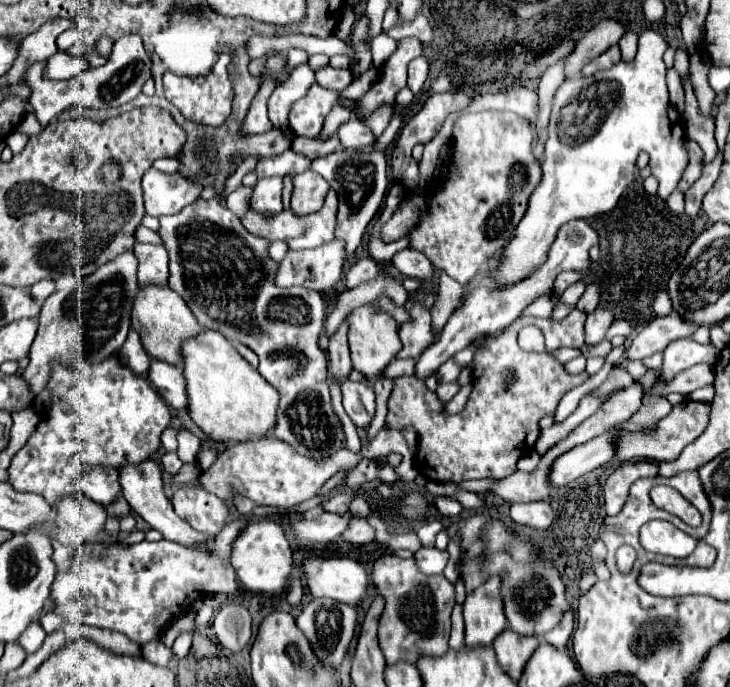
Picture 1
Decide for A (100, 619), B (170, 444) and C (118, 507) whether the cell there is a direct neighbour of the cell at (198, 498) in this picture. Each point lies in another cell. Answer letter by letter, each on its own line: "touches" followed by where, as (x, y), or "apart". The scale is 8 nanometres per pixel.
A: touches (222, 527)
B: apart
C: apart

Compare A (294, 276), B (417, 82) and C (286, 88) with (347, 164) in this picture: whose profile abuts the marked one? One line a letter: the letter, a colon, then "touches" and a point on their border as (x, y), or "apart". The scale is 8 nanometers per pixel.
A: touches (344, 246)
B: apart
C: apart

